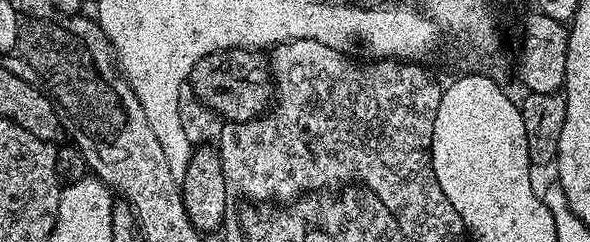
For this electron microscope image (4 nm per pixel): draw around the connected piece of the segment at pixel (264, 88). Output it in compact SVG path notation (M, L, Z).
M217 49L211 55L195 62L189 70L187 85L198 101L215 110L217 116L226 122L256 120L270 108L275 97L275 82L273 70L269 68L269 57L264 52L252 49Z

